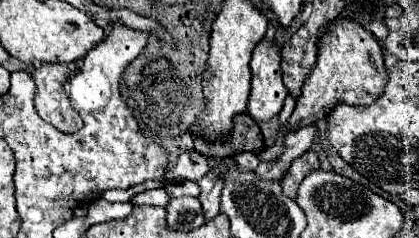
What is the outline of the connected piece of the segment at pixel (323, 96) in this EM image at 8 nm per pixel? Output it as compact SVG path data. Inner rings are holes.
M335 20L319 42L317 64L309 80L305 80L301 100L297 100L297 108L289 118L289 128L297 130L305 124L325 118L337 104L371 106L385 92L387 80L389 76L383 60L383 48L375 36L361 28L361 24L353 24L353 20Z

